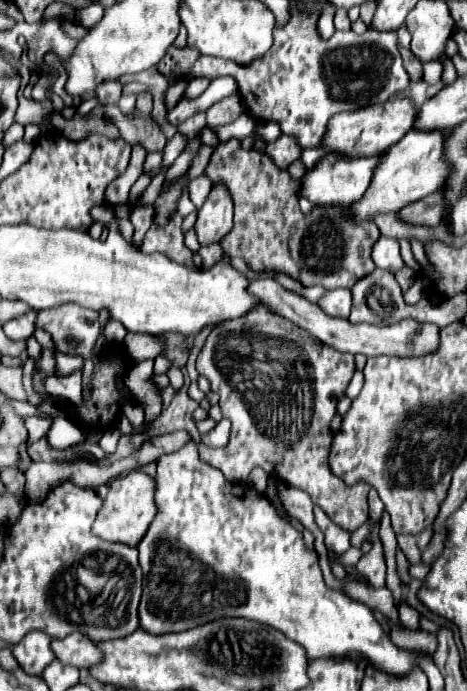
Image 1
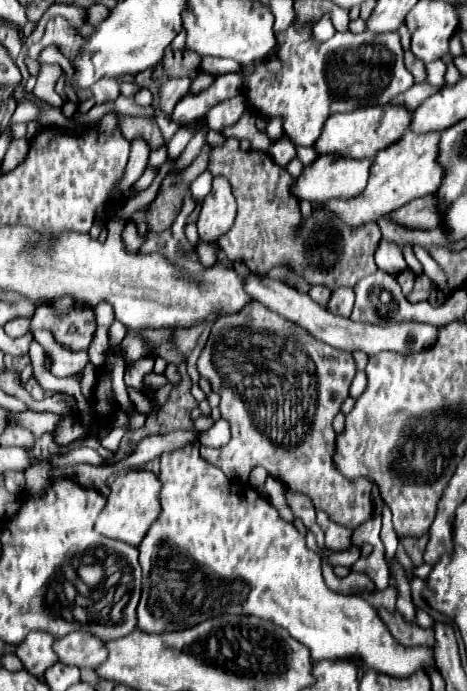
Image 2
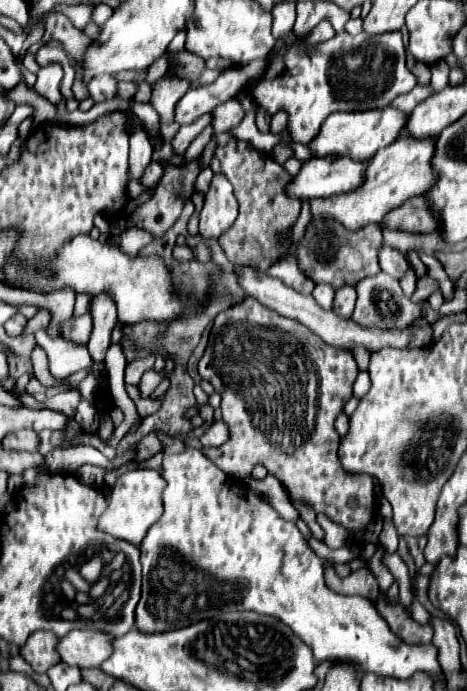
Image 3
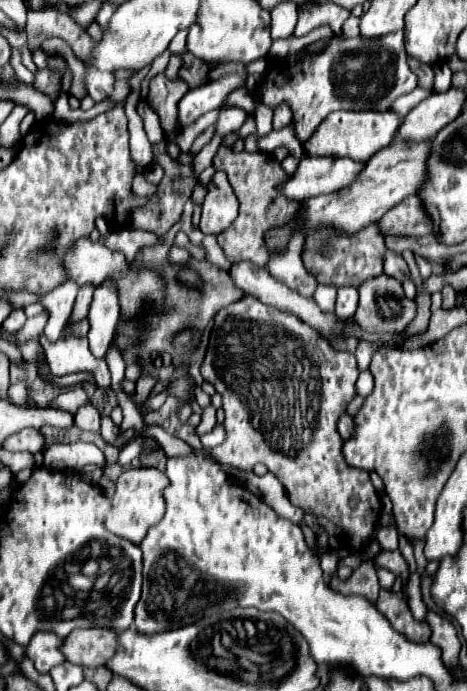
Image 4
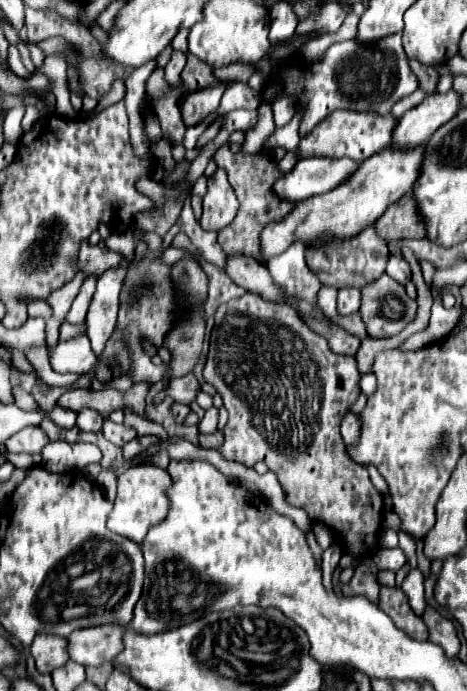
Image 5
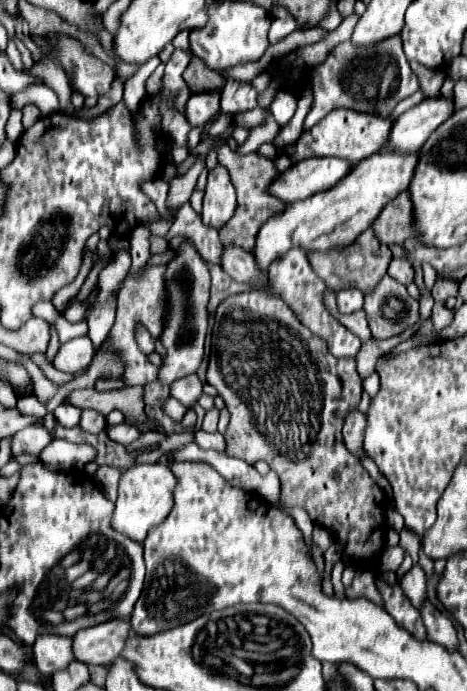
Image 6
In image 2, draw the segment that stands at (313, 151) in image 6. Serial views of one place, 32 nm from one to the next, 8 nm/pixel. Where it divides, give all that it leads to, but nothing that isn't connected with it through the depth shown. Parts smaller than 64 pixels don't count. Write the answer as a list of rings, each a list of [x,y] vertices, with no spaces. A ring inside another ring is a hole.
[[[386,104],[386,106],[374,106],[374,108],[360,108],[354,112],[346,114],[332,114],[326,124],[324,132],[312,146],[320,156],[322,154],[338,154],[338,156],[348,156],[348,158],[374,158],[378,150],[394,144],[400,140],[400,136],[408,130],[412,114],[396,104]]]

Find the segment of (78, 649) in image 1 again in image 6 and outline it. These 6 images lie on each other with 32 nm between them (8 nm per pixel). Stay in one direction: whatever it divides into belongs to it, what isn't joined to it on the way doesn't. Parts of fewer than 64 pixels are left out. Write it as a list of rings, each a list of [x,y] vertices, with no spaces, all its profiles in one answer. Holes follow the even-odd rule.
[[[110,620],[86,630],[80,630],[74,640],[74,656],[84,664],[110,664],[130,636],[130,620]]]

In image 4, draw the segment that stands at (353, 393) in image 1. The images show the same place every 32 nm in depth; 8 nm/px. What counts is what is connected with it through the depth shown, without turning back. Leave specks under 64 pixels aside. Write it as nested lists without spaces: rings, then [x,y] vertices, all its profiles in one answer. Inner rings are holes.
[[[360,372],[358,382],[356,382],[356,390],[360,396],[368,396],[368,392],[372,392],[374,388],[374,378],[370,372]]]

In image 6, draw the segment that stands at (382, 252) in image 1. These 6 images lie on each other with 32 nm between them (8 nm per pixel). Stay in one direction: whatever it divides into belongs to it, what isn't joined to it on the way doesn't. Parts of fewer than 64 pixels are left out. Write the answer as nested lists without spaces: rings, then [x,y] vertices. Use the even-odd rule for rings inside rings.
[[[394,258],[390,262],[390,268],[388,268],[388,274],[398,280],[400,284],[408,286],[410,282],[414,282],[414,266],[408,262],[408,260],[400,260],[400,258]]]

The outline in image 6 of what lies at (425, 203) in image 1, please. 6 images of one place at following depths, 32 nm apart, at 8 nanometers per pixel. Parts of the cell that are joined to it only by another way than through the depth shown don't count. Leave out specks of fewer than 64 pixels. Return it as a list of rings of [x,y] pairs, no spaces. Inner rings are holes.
[[[400,192],[396,200],[390,200],[380,212],[380,216],[372,222],[372,230],[376,238],[384,244],[404,244],[414,236],[412,232],[412,204],[410,194]]]

